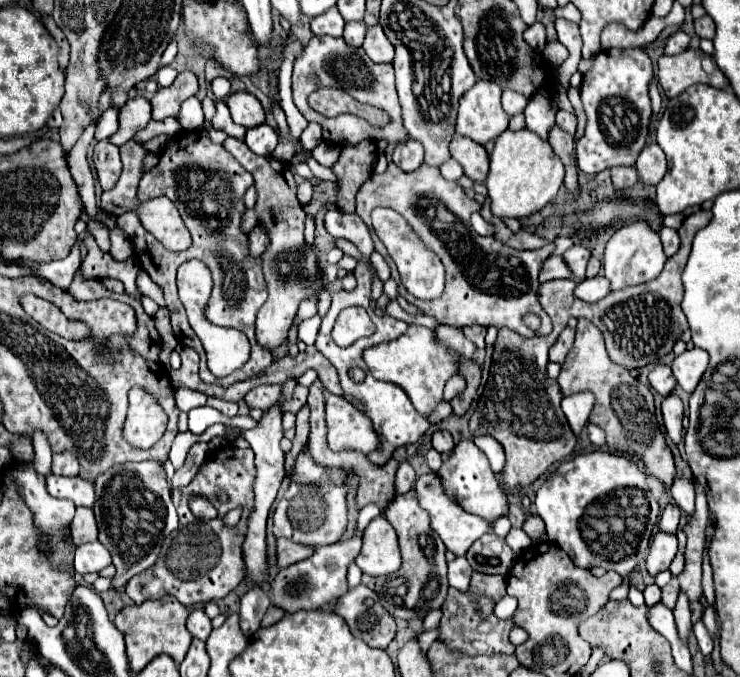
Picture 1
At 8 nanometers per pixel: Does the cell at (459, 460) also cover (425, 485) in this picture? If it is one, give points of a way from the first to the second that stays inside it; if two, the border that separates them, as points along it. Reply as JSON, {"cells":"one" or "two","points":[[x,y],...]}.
{"cells":"two","points":[[436,473],[439,481],[442,483],[443,493],[451,501],[454,501],[455,505],[476,516]]}

